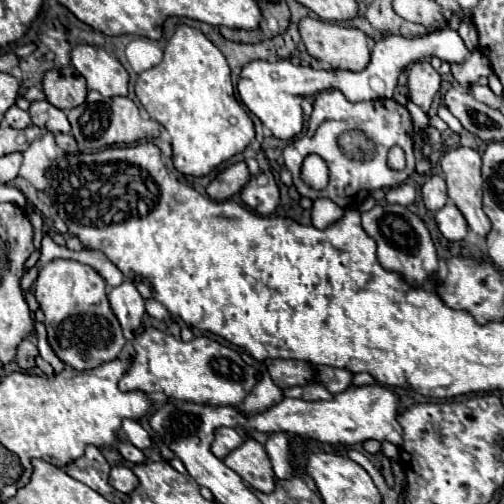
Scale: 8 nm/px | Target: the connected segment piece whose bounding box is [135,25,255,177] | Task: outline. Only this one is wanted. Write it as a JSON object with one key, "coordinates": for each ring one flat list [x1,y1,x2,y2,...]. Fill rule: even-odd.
{"coordinates":[[179,25,163,53,159,65,137,77,137,99,171,135,175,169,183,175,205,177,251,143,253,121,235,99,227,59,199,29]]}

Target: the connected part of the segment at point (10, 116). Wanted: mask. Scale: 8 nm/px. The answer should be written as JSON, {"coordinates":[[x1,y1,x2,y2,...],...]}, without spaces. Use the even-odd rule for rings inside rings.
{"coordinates":[[13,105,13,107,7,111,5,119,7,119,7,123,9,123,13,129,25,129,25,127,31,127,31,125,33,125,29,113,23,111,23,109,19,109,17,105]]}

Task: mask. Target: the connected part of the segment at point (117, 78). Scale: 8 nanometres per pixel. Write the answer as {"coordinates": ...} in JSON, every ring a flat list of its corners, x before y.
{"coordinates":[[77,45,71,53,71,63,85,77,89,89,95,89,105,97,127,95,129,73,119,63,119,59,109,55,105,49,93,45]]}

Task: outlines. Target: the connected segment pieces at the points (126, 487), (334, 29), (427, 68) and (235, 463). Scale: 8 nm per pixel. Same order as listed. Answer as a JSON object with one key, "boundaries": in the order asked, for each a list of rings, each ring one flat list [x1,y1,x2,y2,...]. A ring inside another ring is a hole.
{"boundaries":[[[115,465,115,467,111,469,109,483,111,483,117,491,121,491,121,493,131,493,131,491,139,485,139,479,135,477,135,473,133,473,129,467,125,467,125,465]],[[305,17,299,21,299,33,301,39,305,43,305,49,311,57,315,57,317,61,329,63,333,69,347,69,347,71,363,71,369,63,369,41,367,35,359,29,351,29,351,27,341,27,337,23,327,23,321,19,311,19]],[[429,61,413,63,407,77,407,89,409,89,409,99,415,105,427,111,431,107,433,97,439,93,439,85,441,85,441,75,431,67]],[[247,439,241,447,231,451,225,457,225,465,239,473,243,481,255,487,257,491,271,493,275,489,275,473,271,469,269,455,255,439]]]}

